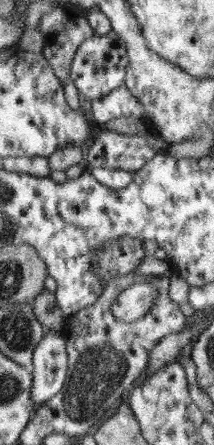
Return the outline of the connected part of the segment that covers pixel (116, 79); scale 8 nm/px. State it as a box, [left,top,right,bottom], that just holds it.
[70,32,129,102]

